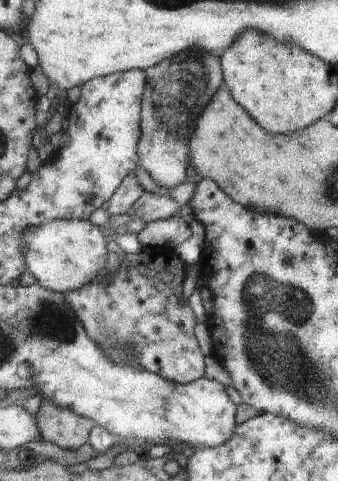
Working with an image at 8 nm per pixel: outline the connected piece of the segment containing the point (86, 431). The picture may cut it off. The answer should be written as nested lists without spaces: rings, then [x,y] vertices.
[[[45,398],[41,411],[36,417],[39,421],[41,439],[60,445],[66,450],[78,450],[90,441],[93,429],[98,426],[91,418],[78,414]]]

